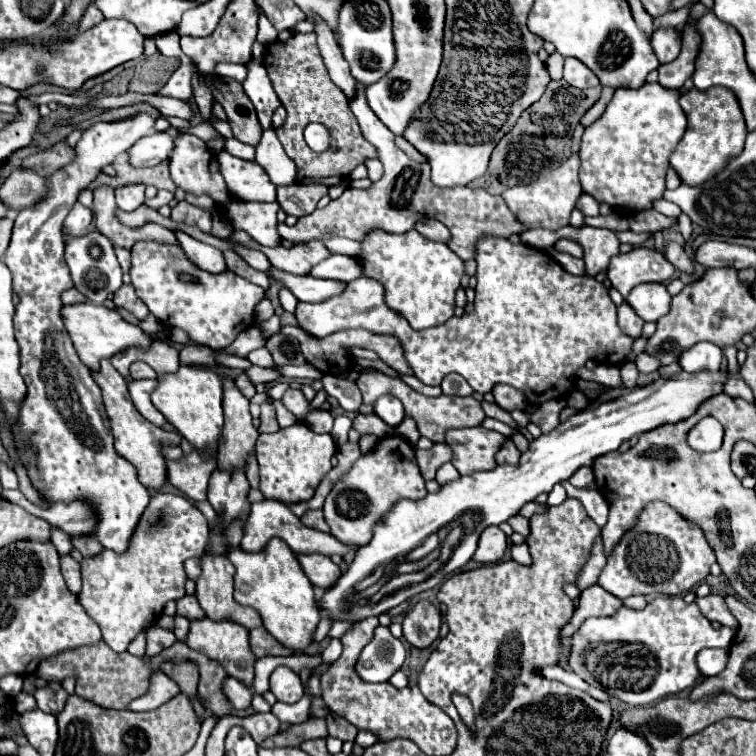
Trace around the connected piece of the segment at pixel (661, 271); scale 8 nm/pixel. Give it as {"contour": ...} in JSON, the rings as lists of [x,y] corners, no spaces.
{"contour":[[[633,248],[627,254],[611,258],[607,268],[607,280],[621,296],[627,296],[631,288],[643,282],[667,282],[675,268],[661,252],[649,248]]]}

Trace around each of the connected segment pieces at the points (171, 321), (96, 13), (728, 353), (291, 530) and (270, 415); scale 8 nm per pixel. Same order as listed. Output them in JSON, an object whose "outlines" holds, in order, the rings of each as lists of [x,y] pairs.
{"outlines":[[[[137,242],[131,250],[131,284],[151,314],[165,326],[177,326],[189,334],[193,344],[213,350],[227,348],[239,332],[253,326],[253,310],[265,298],[261,286],[233,274],[209,274],[193,266],[181,246],[157,246],[157,242]]],[[[89,4],[89,6],[85,8],[85,12],[83,12],[83,18],[77,22],[77,28],[79,28],[79,32],[85,32],[85,30],[89,30],[91,26],[99,24],[101,20],[103,20],[101,10],[99,10],[95,4]]],[[[725,346],[725,348],[723,348],[723,354],[725,354],[727,362],[729,362],[731,376],[733,376],[733,378],[737,378],[737,370],[739,370],[739,364],[737,364],[737,358],[735,358],[735,354],[737,354],[737,348],[735,348],[735,346]]],[[[261,500],[261,502],[255,502],[251,504],[251,512],[249,512],[249,518],[245,522],[245,534],[243,534],[243,540],[241,540],[241,548],[245,552],[259,552],[265,548],[265,544],[271,540],[271,538],[281,538],[287,542],[287,546],[295,552],[295,554],[313,554],[313,552],[321,552],[325,556],[331,556],[331,554],[339,554],[339,556],[345,556],[349,550],[357,550],[357,546],[343,546],[337,538],[329,536],[329,534],[323,534],[323,532],[317,532],[313,528],[307,528],[301,524],[301,520],[289,510],[287,504],[281,504],[277,500]]],[[[263,402],[261,404],[261,424],[259,424],[259,434],[267,432],[277,432],[279,430],[279,424],[277,424],[277,414],[275,414],[275,406],[271,402]]]]}

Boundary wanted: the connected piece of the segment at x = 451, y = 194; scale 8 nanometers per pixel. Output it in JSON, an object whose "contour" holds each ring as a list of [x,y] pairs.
{"contour":[[[359,84],[359,98],[351,102],[351,112],[355,114],[363,138],[375,146],[377,160],[383,164],[383,176],[381,180],[373,182],[369,188],[353,189],[347,188],[337,200],[331,200],[325,208],[315,210],[299,222],[289,228],[287,224],[277,224],[277,232],[283,240],[293,242],[309,242],[319,238],[331,238],[341,236],[349,240],[363,240],[369,228],[383,228],[393,234],[403,234],[413,228],[413,224],[421,216],[431,216],[439,222],[443,222],[451,238],[447,246],[461,258],[471,260],[475,256],[475,242],[481,234],[501,234],[503,238],[509,238],[511,234],[521,234],[527,230],[519,218],[509,210],[505,200],[501,196],[493,196],[485,192],[483,188],[469,188],[469,186],[455,186],[455,188],[439,188],[429,178],[429,164],[417,164],[411,158],[407,158],[395,144],[393,134],[371,114],[371,108],[367,106],[367,100],[363,98],[363,88]]]}

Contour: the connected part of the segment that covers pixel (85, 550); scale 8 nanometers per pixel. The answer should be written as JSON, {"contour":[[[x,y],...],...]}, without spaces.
{"contour":[[[93,535],[71,538],[71,542],[74,548],[76,548],[85,558],[95,556],[103,549],[96,536]]]}

